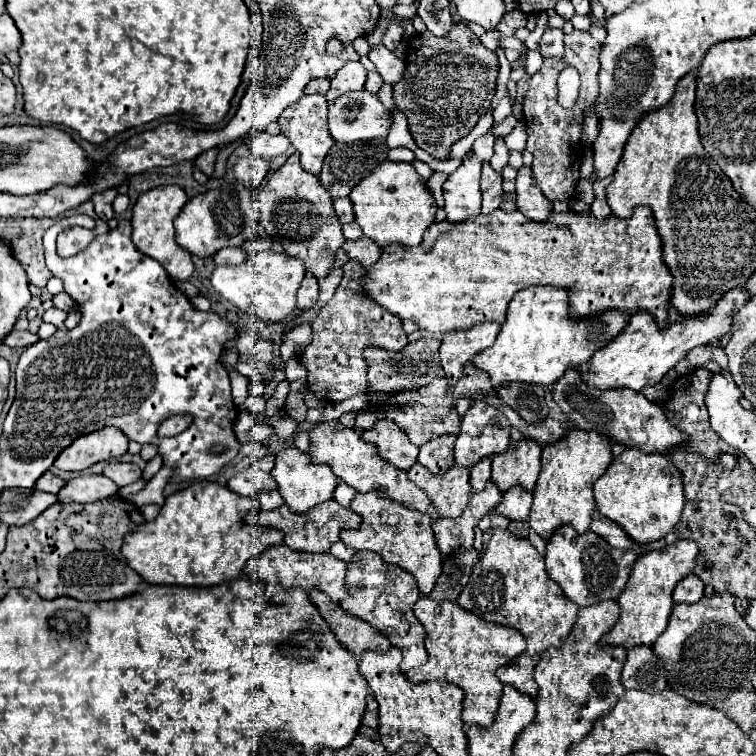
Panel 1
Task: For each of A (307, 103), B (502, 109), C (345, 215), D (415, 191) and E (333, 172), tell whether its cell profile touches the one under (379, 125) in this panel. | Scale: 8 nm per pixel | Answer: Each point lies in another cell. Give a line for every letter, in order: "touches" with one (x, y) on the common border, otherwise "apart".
A: touches (327, 124)
B: apart
C: apart
D: apart
E: touches (361, 140)

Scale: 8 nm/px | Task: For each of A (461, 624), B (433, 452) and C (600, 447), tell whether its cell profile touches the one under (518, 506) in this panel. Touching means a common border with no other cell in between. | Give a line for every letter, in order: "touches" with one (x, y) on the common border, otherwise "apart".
A: apart
B: apart
C: touches (530, 508)

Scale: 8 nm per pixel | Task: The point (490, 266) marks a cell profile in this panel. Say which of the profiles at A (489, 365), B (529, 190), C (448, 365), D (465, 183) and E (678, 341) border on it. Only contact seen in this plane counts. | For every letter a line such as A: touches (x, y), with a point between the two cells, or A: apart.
A: touches (567, 303)
B: touches (533, 220)
C: touches (474, 326)
D: touches (464, 222)
E: touches (653, 318)

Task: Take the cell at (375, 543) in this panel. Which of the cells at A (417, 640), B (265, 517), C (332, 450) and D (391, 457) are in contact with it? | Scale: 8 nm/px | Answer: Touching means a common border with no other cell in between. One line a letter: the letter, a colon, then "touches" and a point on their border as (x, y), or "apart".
A: touches (395, 567)
B: touches (349, 528)
C: touches (391, 500)
D: apart

